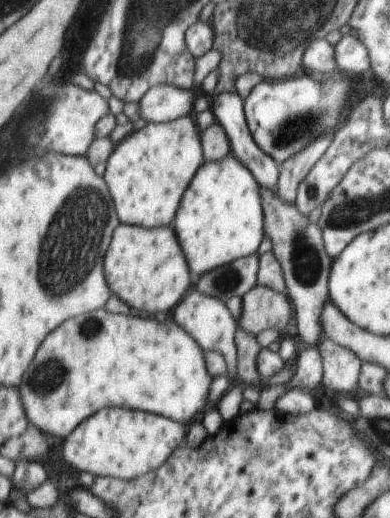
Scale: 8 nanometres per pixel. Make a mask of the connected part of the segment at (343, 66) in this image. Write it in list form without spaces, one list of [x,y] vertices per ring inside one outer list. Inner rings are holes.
[[[344,34],[333,47],[336,70],[360,75],[369,67],[364,44],[353,35]]]

